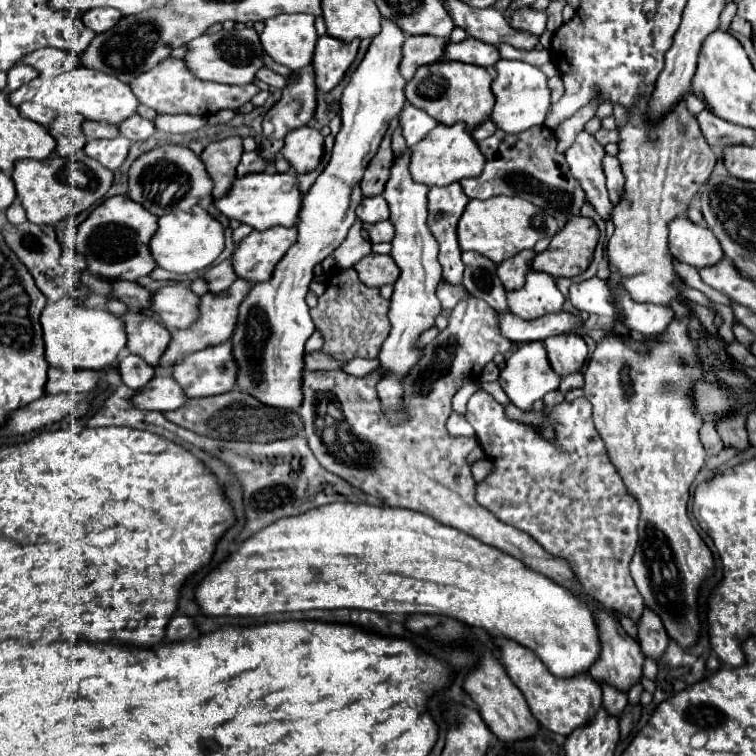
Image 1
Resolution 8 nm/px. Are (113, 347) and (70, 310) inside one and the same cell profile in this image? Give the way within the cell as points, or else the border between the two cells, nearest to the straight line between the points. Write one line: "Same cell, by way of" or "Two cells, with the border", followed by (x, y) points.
Same cell, by way of (92, 323)

